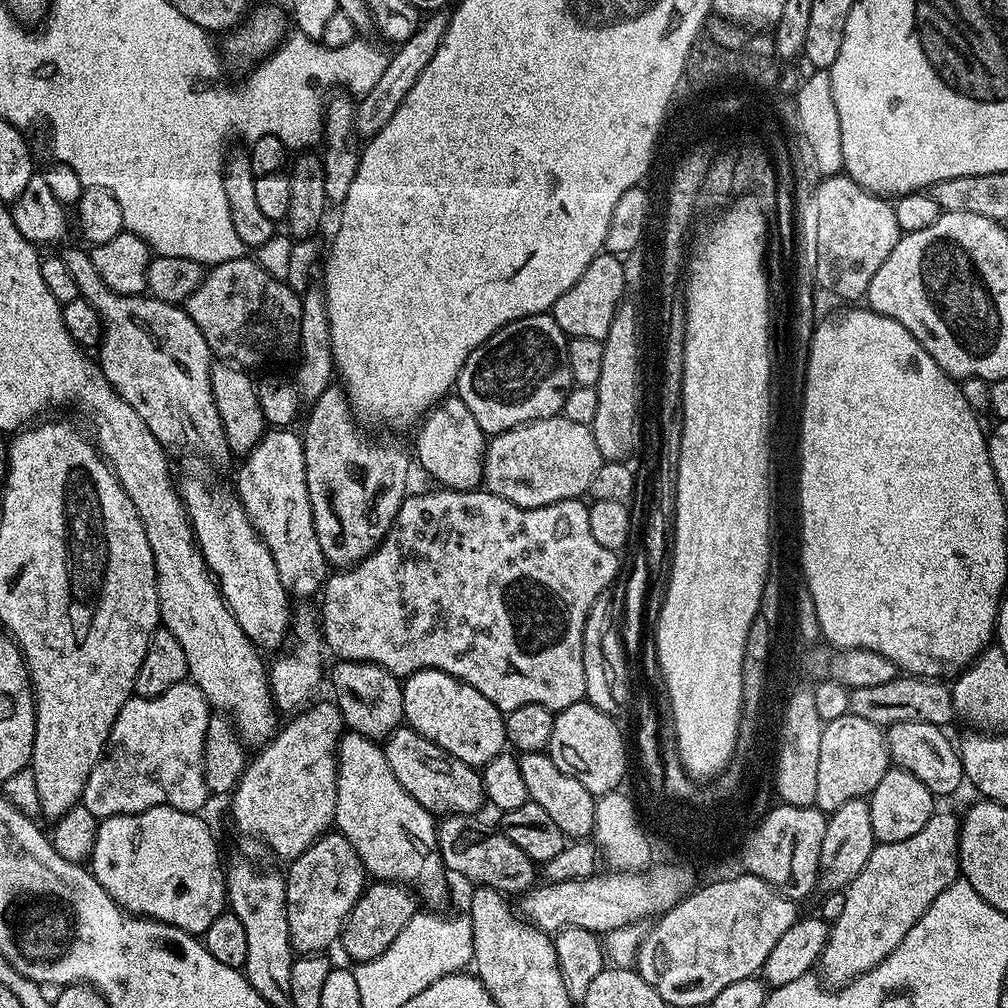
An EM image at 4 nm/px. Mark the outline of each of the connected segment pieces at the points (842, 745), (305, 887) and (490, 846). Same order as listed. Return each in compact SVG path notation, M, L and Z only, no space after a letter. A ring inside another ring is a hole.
M852 713L827 721L821 736L815 807L831 814L846 802L871 796L874 786L882 782L882 774L890 767L890 757L883 727Z
M329 830L302 855L287 865L286 922L290 922L290 942L300 954L320 954L335 945L348 915L366 887L364 864L344 835Z
M448 814L437 823L438 846L440 857L449 873L457 872L469 880L469 885L493 888L505 894L523 894L533 887L538 880L538 868L503 832L487 828L476 821L475 815L458 816ZM537 876L537 880L536 880Z

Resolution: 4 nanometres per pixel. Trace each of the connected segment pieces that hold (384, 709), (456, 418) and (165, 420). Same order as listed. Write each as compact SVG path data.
M341 660L330 672L332 688L336 691L334 703L351 731L366 738L383 742L394 729L405 723L404 686L401 677L390 674L382 666L361 660Z
M449 394L428 411L415 429L415 459L437 480L439 487L454 492L470 492L481 487L484 478L486 434L474 422L474 414L466 410L459 395Z
M80 248L63 249L66 266L74 278L80 291L80 299L100 316L102 335L98 345L98 363L102 374L106 374L106 382L118 390L130 406L150 426L154 438L158 438L169 453L181 452L184 456L193 456L196 460L205 460L208 464L224 464L230 457L228 439L222 426L222 418L218 418L218 406L214 402L212 389L212 370L214 357L206 338L202 338L202 330L194 326L187 311L179 304L160 301L158 298L141 294L138 296L123 296L102 282L102 274L94 267L91 255Z

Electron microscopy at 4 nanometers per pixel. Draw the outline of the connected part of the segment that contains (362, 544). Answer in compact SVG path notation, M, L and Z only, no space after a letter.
M333 384L313 401L306 428L302 434L303 454L306 458L306 482L314 514L315 534L323 556L331 567L343 570L364 560L380 545L397 512L408 495L408 474L411 455L392 440L370 438L355 418L343 387Z

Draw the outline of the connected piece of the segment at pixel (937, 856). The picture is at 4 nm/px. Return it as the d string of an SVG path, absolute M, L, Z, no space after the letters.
M940 810L932 815L926 826L922 826L922 830L918 830L918 834L913 834L902 842L877 844L872 849L870 858L866 858L866 866L862 866L860 873L843 889L846 903L842 909L842 918L831 921L828 941L820 955L818 972L829 989L839 990L857 976L866 974L874 966L881 964L898 946L898 942L902 942L902 938L910 934L918 918L922 918L922 914L930 910L934 898L938 898L938 894L942 894L942 890L949 888L960 876L959 847L960 820Z

